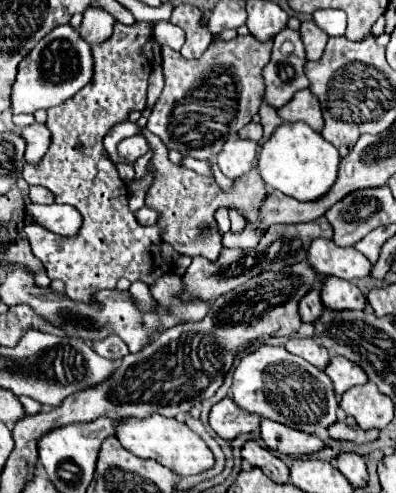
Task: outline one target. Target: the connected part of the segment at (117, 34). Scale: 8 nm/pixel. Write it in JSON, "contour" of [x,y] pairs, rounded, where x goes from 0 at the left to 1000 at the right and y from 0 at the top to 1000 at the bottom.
{"contour":[[[290,47],[285,71],[260,91],[230,99],[240,124],[235,160],[194,193],[119,225],[129,294],[98,339],[58,343],[58,363],[68,363],[68,371],[119,379],[144,412],[189,416],[210,436],[210,460],[189,481],[139,477],[98,452],[63,456],[83,517],[104,525],[129,566],[154,566],[164,574],[164,598],[194,611],[225,611],[230,594],[250,586],[290,586],[306,562],[326,570],[356,566],[381,578],[396,562],[437,546],[402,521],[407,469],[346,452],[321,420],[321,379],[285,327],[260,314],[260,278],[270,266],[290,249],[321,241],[326,225],[366,221],[381,132],[356,108],[356,95],[376,75],[381,51]]]}

